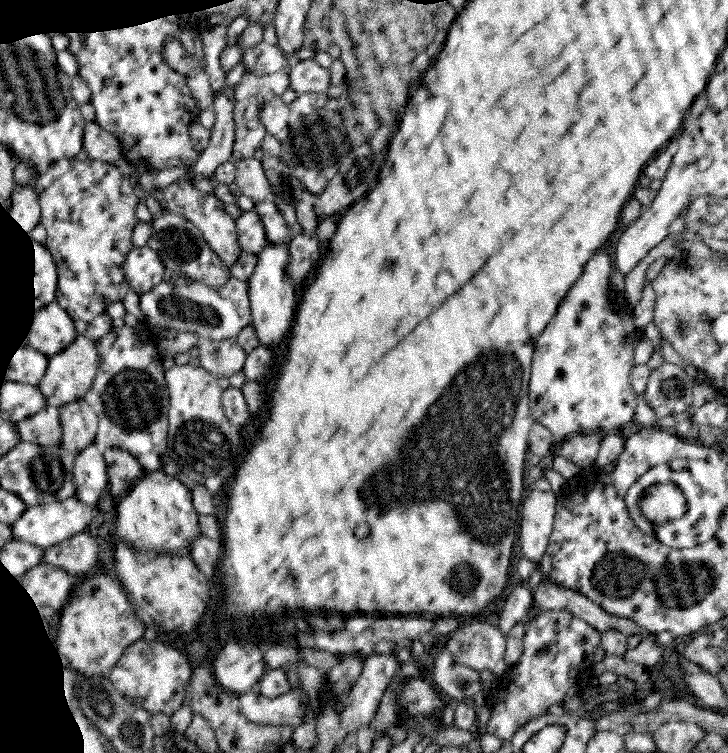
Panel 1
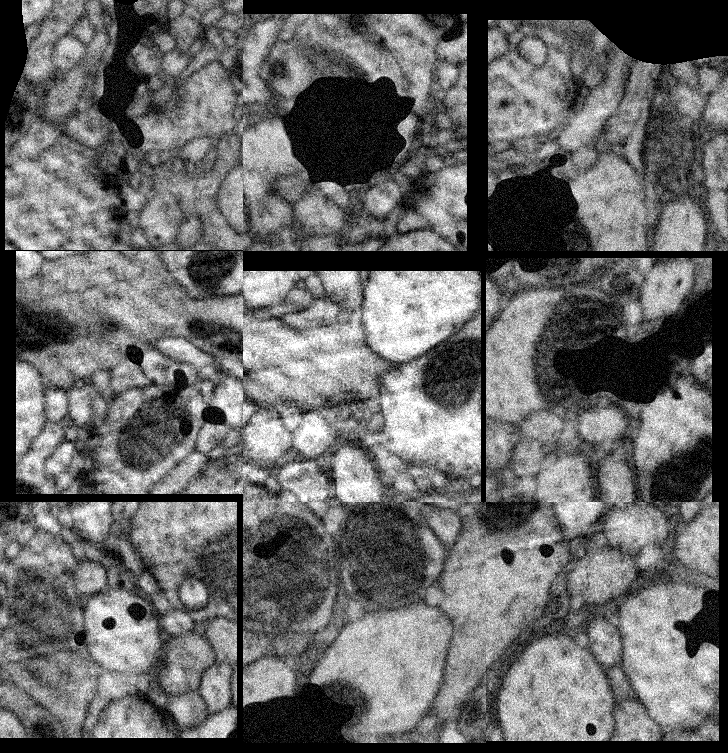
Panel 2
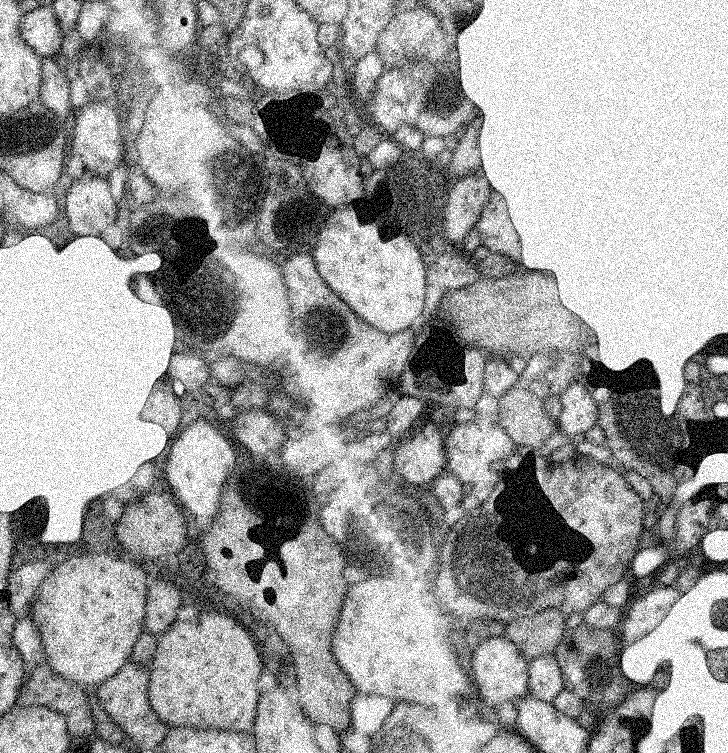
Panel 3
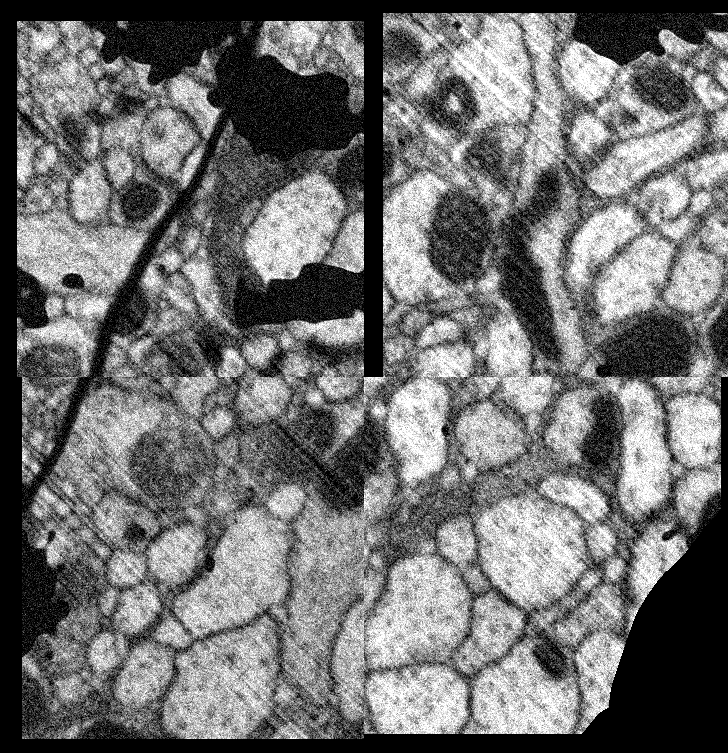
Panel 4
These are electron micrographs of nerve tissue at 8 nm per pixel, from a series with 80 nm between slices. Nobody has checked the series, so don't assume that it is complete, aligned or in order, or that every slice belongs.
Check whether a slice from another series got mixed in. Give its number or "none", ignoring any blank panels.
1

